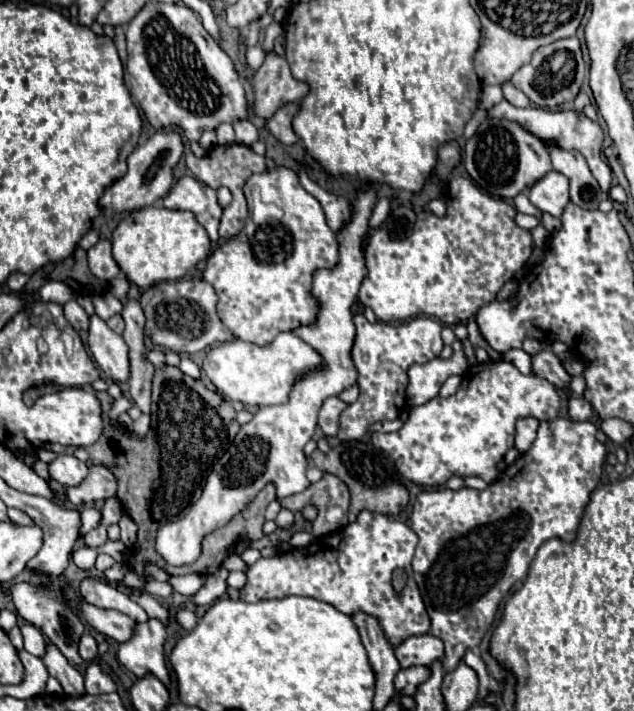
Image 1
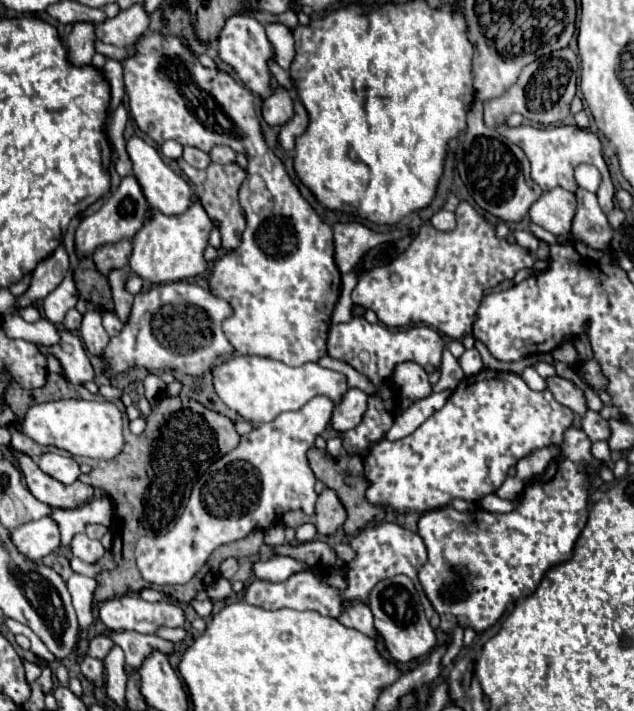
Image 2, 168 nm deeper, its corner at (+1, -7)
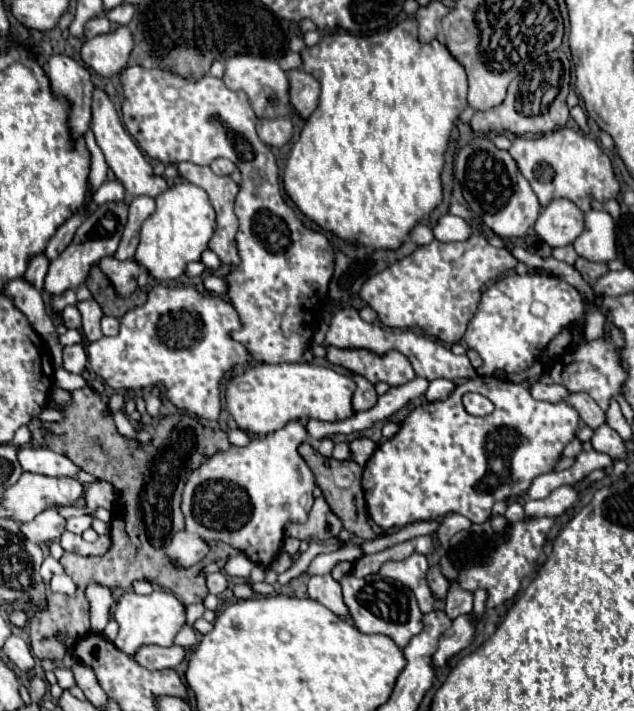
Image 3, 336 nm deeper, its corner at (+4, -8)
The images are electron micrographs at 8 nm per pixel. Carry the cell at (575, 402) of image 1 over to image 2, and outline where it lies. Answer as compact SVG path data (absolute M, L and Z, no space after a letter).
M588 410L586 416L582 418L582 430L588 434L588 438L592 442L610 438L610 424L608 424L608 420L604 420L598 412L592 412L592 410Z

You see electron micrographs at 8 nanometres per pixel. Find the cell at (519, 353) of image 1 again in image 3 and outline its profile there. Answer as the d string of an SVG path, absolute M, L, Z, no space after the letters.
M533 381L531 387L529 387L529 393L535 397L535 399L541 399L541 401L563 401L563 397L569 393L565 387L561 385L545 385L541 381Z

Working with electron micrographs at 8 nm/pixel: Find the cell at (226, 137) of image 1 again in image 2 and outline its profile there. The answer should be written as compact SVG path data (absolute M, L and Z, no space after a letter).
M228 146L212 148L210 158L212 158L212 162L218 162L218 164L232 164L232 162L236 162L236 154Z

